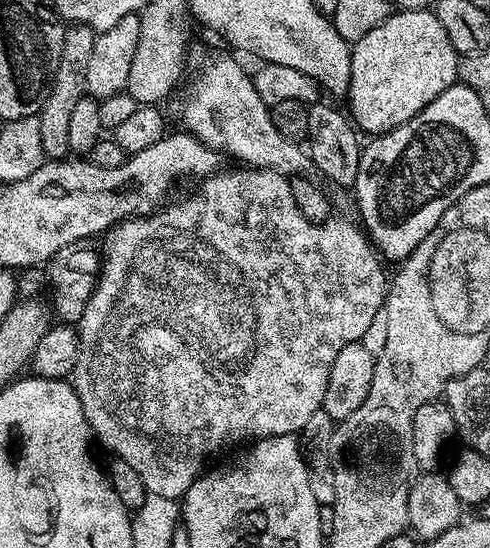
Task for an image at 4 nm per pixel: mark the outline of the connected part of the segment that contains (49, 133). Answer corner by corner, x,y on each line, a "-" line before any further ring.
73,24
65,28
62,39
62,59
58,59
58,71
54,71
54,83
46,95
46,103
42,103
39,111
40,126
42,127
42,151
45,158
64,159
69,156
70,147
69,124
78,99
86,94
86,70
90,64
90,55
94,51
96,30
86,25

